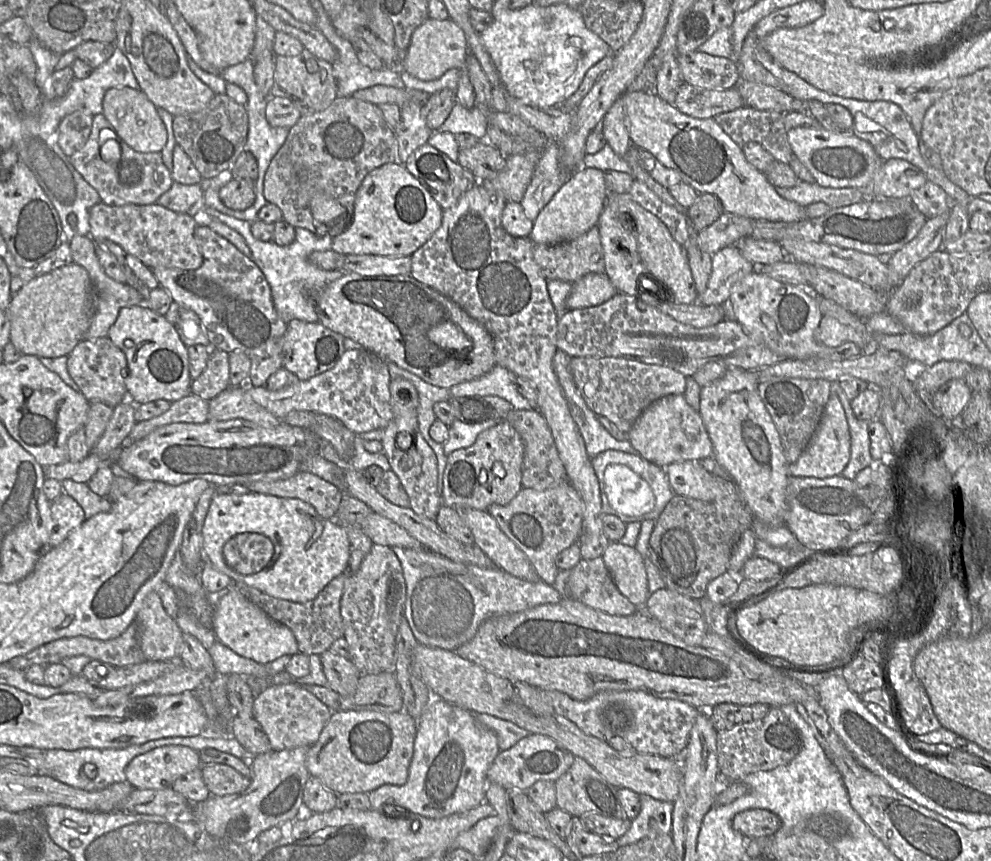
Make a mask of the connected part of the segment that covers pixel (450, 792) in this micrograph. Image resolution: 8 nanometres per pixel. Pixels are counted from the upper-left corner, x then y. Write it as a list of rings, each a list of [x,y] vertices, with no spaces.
[[[433,698],[426,709],[423,711],[419,719],[417,720],[417,732],[414,741],[414,752],[413,757],[409,766],[408,771],[408,779],[403,785],[392,785],[392,784],[384,784],[375,790],[369,793],[371,808],[377,810],[379,812],[385,811],[383,804],[394,804],[397,806],[401,806],[407,810],[407,812],[411,812],[414,814],[419,814],[429,818],[442,818],[445,816],[449,816],[455,813],[460,813],[471,808],[474,808],[483,802],[485,802],[486,798],[486,788],[488,785],[487,782],[487,771],[493,763],[494,759],[499,754],[500,749],[498,747],[498,739],[496,734],[482,725],[476,718],[475,714],[471,711],[468,711],[464,708],[453,705],[445,700],[439,698]]]

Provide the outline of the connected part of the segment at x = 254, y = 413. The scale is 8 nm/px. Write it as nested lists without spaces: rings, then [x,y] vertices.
[[[246,383],[242,386],[228,386],[208,401],[209,420],[225,421],[244,419],[263,427],[277,427],[282,420],[257,404],[248,394]]]

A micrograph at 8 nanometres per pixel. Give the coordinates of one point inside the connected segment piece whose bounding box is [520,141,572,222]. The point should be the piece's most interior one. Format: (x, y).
(548, 177)

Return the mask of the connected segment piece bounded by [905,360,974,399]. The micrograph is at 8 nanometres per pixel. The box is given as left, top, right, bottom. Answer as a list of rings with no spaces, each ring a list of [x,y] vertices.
[[[906,360],[905,377],[912,383],[921,399],[952,380],[963,379],[973,365],[961,361],[940,361],[931,366]]]

